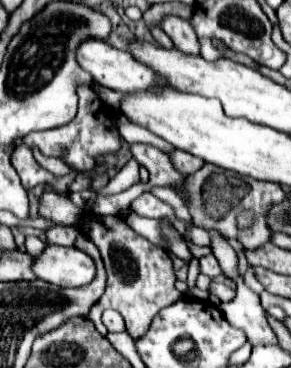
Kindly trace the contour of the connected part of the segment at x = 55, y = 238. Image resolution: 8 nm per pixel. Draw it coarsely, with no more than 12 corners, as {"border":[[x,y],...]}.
{"border":[[55,226],[46,232],[49,244],[73,246],[79,230]]}

